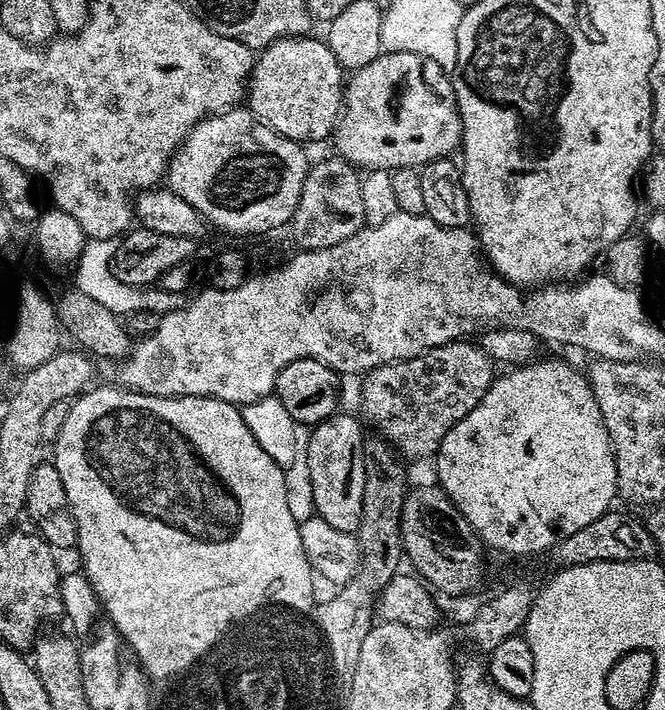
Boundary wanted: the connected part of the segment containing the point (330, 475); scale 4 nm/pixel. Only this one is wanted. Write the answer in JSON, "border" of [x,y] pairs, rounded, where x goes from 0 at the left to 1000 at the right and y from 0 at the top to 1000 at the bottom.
{"border":[[[511,585],[492,586],[465,607],[469,610],[463,614],[460,638],[471,679],[471,713],[474,725],[487,731],[502,746],[535,752],[544,735],[544,690],[550,690],[549,599],[529,586]]]}

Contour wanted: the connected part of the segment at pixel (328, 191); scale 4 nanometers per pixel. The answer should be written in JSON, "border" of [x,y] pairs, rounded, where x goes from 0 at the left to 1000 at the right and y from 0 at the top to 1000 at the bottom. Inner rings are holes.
{"border":[[[510,223],[481,225],[477,231],[474,227],[465,235],[454,273],[448,279],[451,304],[439,304],[451,310],[451,315],[445,315],[445,327],[451,327],[451,338],[457,338],[457,352],[489,349],[493,338],[511,341],[544,320],[550,303],[541,268],[543,249],[543,244],[531,232]]]}

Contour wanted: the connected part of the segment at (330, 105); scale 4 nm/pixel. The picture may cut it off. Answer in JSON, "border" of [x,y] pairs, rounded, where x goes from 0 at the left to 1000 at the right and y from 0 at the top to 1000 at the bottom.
{"border":[[[432,51],[427,56],[414,56],[395,69],[383,80],[379,92],[379,104],[373,110],[370,120],[370,151],[388,172],[394,172],[400,177],[406,177],[406,183],[412,183],[420,192],[429,192],[447,200],[459,200],[457,197],[487,197],[501,190],[502,182],[508,173],[508,165],[514,156],[514,142],[517,139],[517,127],[520,123],[520,101],[513,96],[511,90],[502,82],[502,76],[493,69],[492,61],[486,55],[469,56],[463,51]]]}

